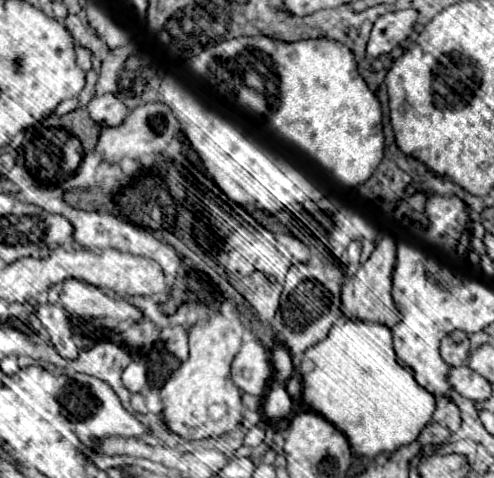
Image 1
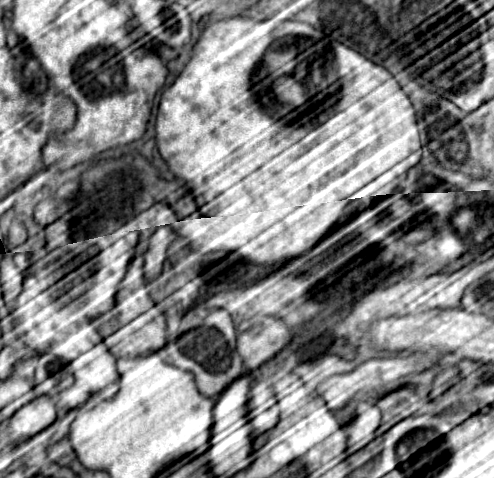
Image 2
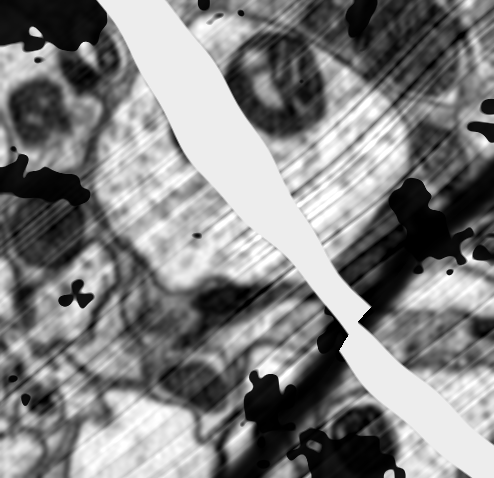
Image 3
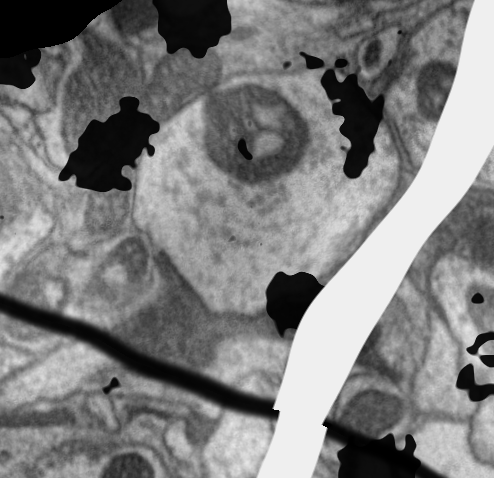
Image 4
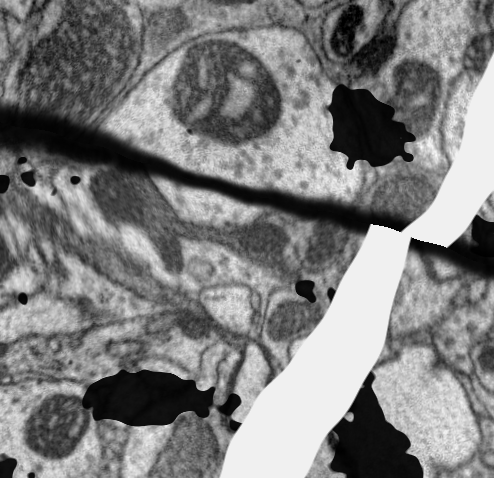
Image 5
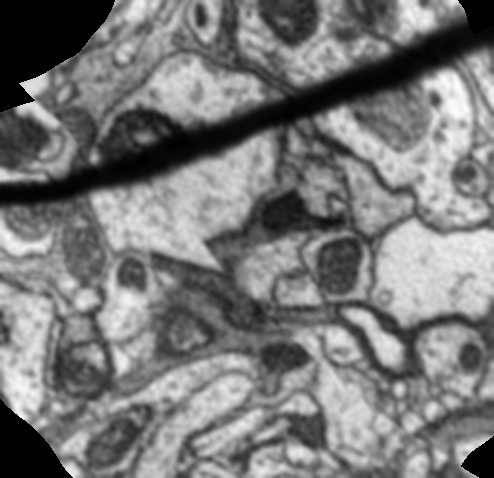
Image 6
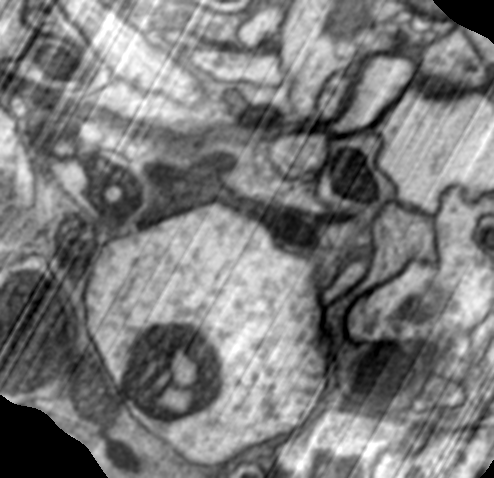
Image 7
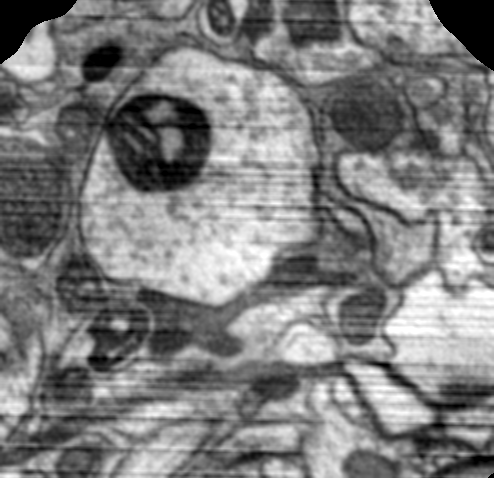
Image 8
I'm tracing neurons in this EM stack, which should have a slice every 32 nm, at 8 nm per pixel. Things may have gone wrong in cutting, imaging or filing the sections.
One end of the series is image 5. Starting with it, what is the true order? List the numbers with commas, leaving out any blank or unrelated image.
5, 3, 8, 7, 2, 4, 6, 1

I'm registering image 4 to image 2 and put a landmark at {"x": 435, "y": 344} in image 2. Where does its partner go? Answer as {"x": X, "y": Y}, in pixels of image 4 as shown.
{"x": 109, "y": 369}

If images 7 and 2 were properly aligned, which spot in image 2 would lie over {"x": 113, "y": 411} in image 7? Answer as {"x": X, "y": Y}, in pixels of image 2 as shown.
{"x": 325, "y": 17}

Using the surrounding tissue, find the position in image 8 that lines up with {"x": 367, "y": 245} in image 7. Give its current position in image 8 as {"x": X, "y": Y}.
{"x": 367, "y": 246}

